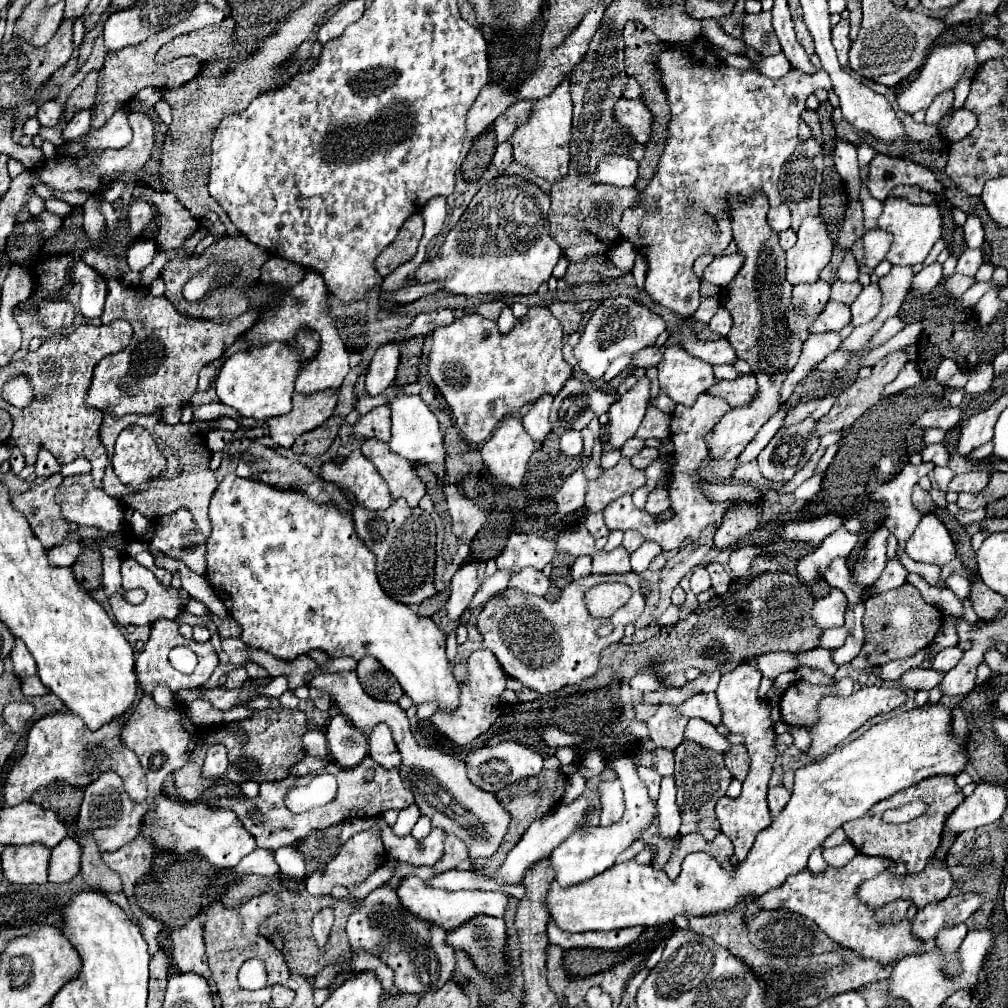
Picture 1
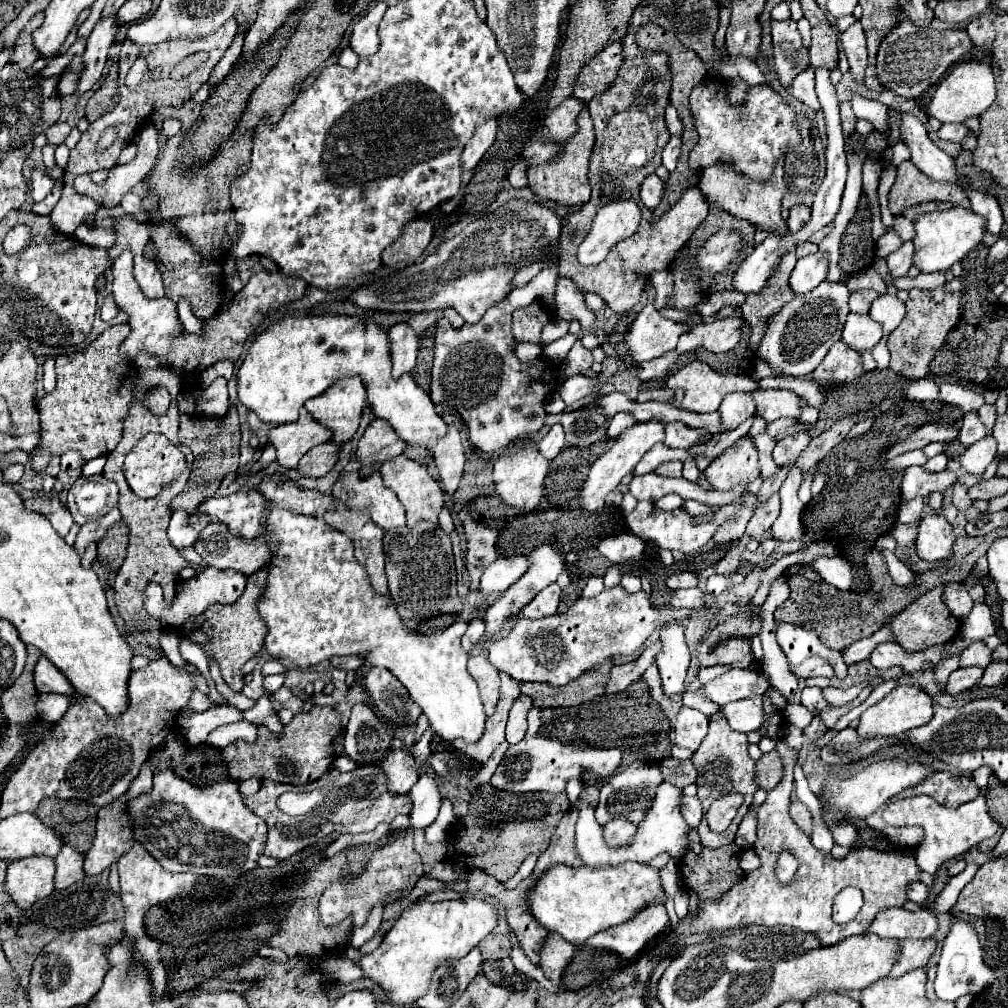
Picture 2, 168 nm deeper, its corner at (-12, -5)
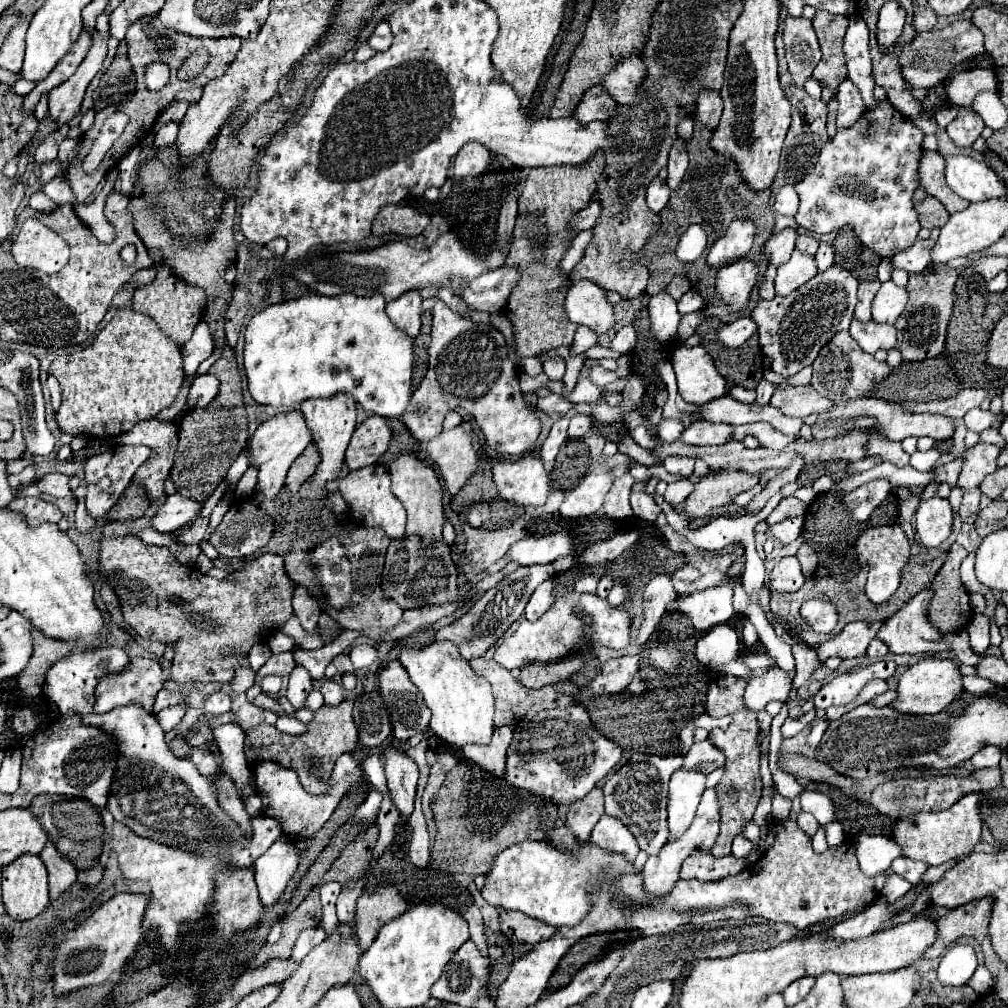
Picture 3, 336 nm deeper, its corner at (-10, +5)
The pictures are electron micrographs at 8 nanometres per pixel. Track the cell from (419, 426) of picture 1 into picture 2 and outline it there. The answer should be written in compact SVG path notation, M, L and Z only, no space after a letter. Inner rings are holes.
M288 315L288 317L282 317L282 319L274 321L274 323L272 323L270 327L266 327L264 331L260 331L260 333L256 335L256 339L252 341L252 345L250 345L248 355L246 355L244 363L242 363L242 367L238 369L238 399L240 399L242 405L246 405L250 411L254 411L254 413L256 413L262 421L266 421L266 423L278 423L278 425L280 425L280 423L292 423L292 421L298 419L298 411L300 411L300 407L302 407L308 399L322 395L334 381L338 381L338 379L348 379L348 377L358 377L358 379L364 383L364 387L366 387L366 391L368 391L368 407L372 409L374 417L388 421L388 423L392 425L392 429L400 435L400 439L404 439L408 445L430 447L430 445L434 445L440 437L444 437L448 425L446 425L444 419L436 413L436 407L434 407L430 395L424 393L424 391L414 383L414 379L412 379L410 373L404 373L404 375L400 375L398 379L392 377L392 357L390 357L390 337L388 337L388 333L386 333L378 323L374 323L374 321L364 323L364 321L360 321L358 317L348 317L348 315L306 315L306 317Z

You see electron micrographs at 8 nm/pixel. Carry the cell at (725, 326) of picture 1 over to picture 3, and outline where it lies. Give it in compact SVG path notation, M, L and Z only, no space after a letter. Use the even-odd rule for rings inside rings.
M738 317L722 325L716 333L716 339L726 347L740 347L744 341L752 337L754 331L756 331L756 323L750 317Z

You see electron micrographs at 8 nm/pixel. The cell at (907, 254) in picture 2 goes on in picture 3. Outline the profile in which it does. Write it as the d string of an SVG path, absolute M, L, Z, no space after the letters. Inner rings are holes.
M916 239L916 243L912 247L908 247L906 251L898 251L892 257L892 265L898 269L904 269L908 273L920 273L930 263L932 243L934 243L932 239Z

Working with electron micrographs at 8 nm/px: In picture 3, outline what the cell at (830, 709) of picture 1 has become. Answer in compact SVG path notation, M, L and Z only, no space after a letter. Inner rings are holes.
M926 657L922 661L918 661L916 665L908 667L904 671L904 675L900 675L898 687L896 687L896 701L892 701L888 707L900 713L912 713L912 715L932 715L932 713L940 713L948 707L948 703L952 703L954 699L960 697L962 693L962 681L960 681L960 671L956 667L956 663L952 659L944 659L944 657Z

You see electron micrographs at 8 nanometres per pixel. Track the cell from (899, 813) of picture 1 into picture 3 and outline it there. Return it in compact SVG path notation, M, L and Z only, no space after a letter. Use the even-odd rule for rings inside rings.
M980 793L964 795L960 801L956 801L952 807L938 811L938 813L918 813L914 815L914 821L898 821L894 829L894 841L902 847L904 855L916 861L924 861L928 865L940 865L950 859L962 859L968 853L972 853L974 845L980 841L982 833L982 817L980 817Z

